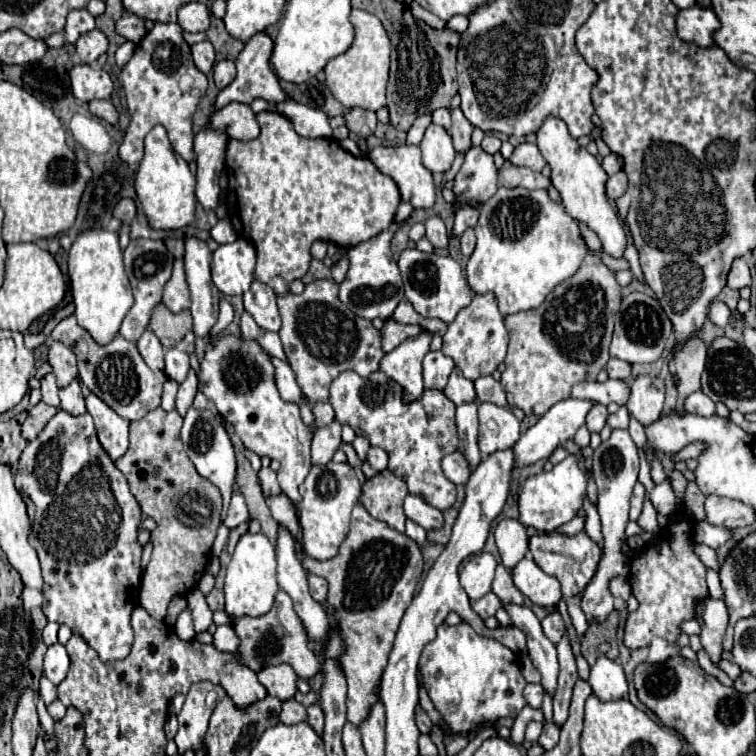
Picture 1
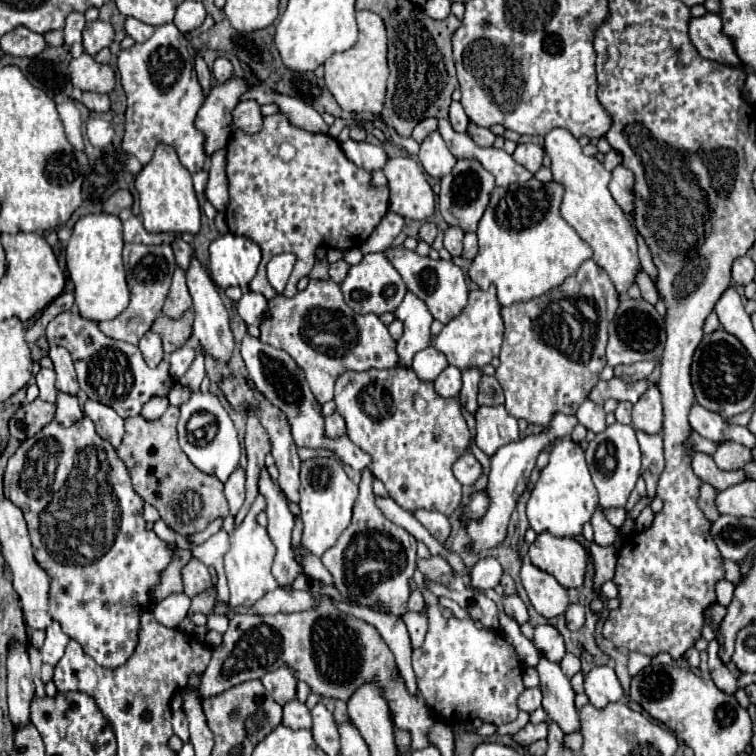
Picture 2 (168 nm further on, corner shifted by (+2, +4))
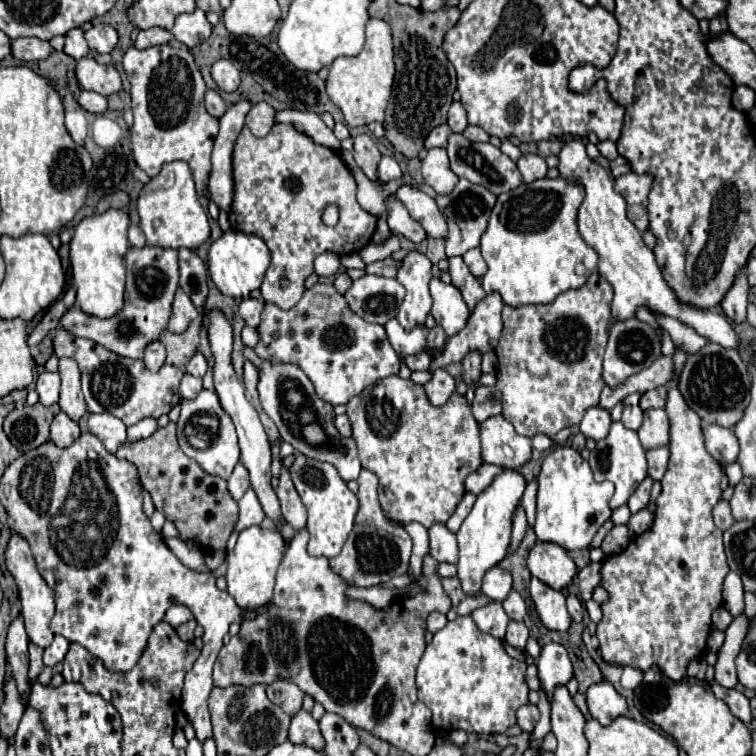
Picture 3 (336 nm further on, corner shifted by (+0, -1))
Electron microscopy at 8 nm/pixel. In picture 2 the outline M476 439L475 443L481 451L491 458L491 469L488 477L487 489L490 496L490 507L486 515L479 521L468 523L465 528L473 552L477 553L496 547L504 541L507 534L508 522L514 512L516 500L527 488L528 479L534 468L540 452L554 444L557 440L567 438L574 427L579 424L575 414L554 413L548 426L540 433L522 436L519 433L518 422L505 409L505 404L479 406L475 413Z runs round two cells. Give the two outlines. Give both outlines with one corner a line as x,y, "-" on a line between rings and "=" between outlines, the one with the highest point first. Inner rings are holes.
505,404
479,406
475,413
475,443
481,451
492,458
496,451
512,441
521,438
518,422
505,409
=
554,413
550,424
543,427
540,433
521,436
518,440
503,445
503,447
496,451
495,455
491,458
491,469
487,483
488,495
490,496
488,512
479,521
468,523
465,528
468,538
470,538
473,552
477,553
491,549
504,541
510,516
516,506
516,500
527,488
526,485
529,483
530,473
536,468
536,460
539,453
544,451
549,445
557,442
557,440
567,438
578,424
579,421
575,414

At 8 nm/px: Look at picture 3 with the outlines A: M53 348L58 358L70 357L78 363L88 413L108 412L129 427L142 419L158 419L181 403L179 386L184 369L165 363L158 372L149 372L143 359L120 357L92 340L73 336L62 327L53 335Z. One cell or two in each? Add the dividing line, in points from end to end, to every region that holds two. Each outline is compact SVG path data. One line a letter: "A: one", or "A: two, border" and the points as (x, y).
A: one

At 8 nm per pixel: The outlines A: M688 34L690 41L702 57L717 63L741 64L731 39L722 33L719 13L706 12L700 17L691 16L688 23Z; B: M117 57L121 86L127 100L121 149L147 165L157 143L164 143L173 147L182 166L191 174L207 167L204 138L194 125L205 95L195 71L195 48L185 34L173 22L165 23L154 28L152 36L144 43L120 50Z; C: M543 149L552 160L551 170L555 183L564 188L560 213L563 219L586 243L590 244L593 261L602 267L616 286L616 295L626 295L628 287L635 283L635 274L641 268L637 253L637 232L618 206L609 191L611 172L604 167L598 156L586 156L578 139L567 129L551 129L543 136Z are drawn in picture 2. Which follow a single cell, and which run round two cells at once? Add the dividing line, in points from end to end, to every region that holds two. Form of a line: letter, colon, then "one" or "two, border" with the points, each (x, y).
A: one
B: one
C: one

